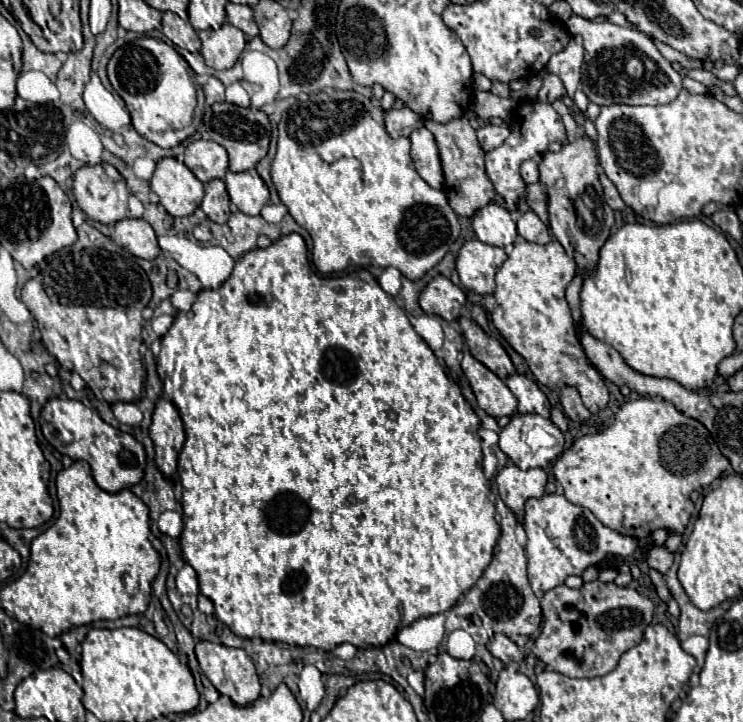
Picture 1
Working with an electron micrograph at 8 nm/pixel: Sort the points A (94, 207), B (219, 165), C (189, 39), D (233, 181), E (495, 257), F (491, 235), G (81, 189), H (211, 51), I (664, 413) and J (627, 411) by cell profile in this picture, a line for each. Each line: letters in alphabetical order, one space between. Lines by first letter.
A G
B
C
D
E
F
H
I J

